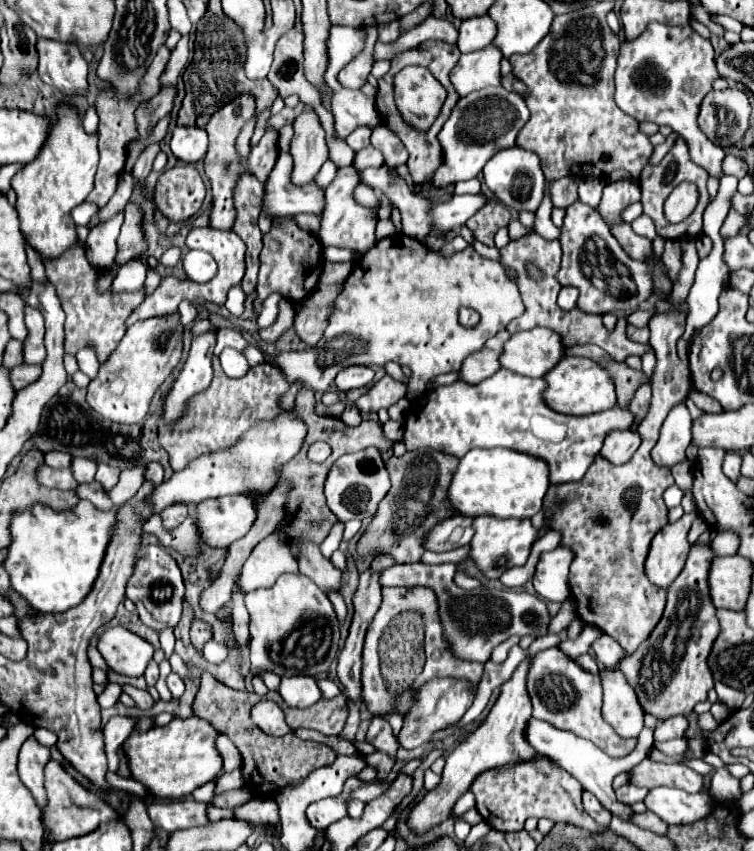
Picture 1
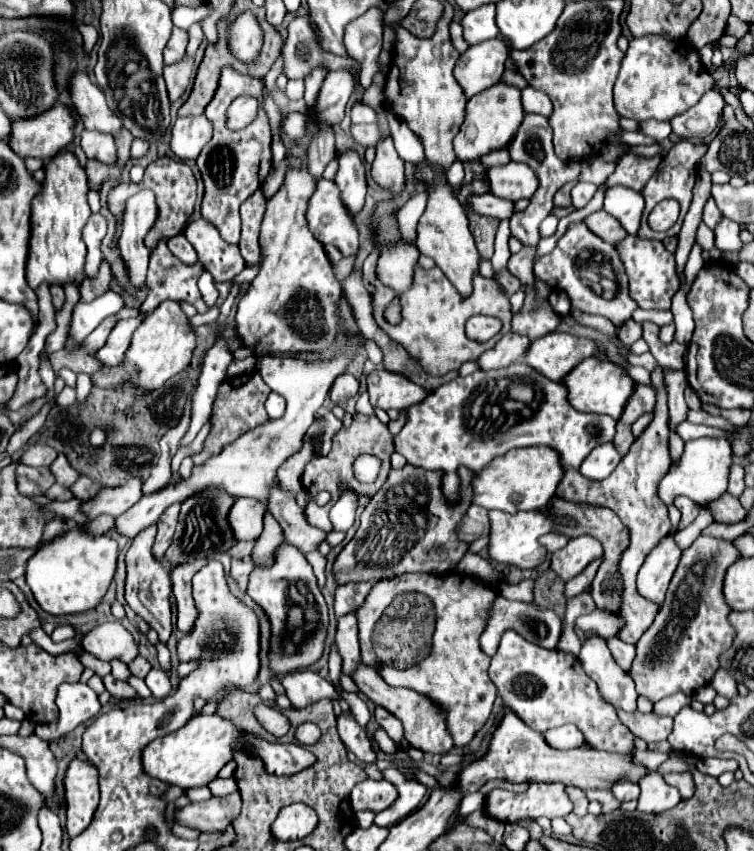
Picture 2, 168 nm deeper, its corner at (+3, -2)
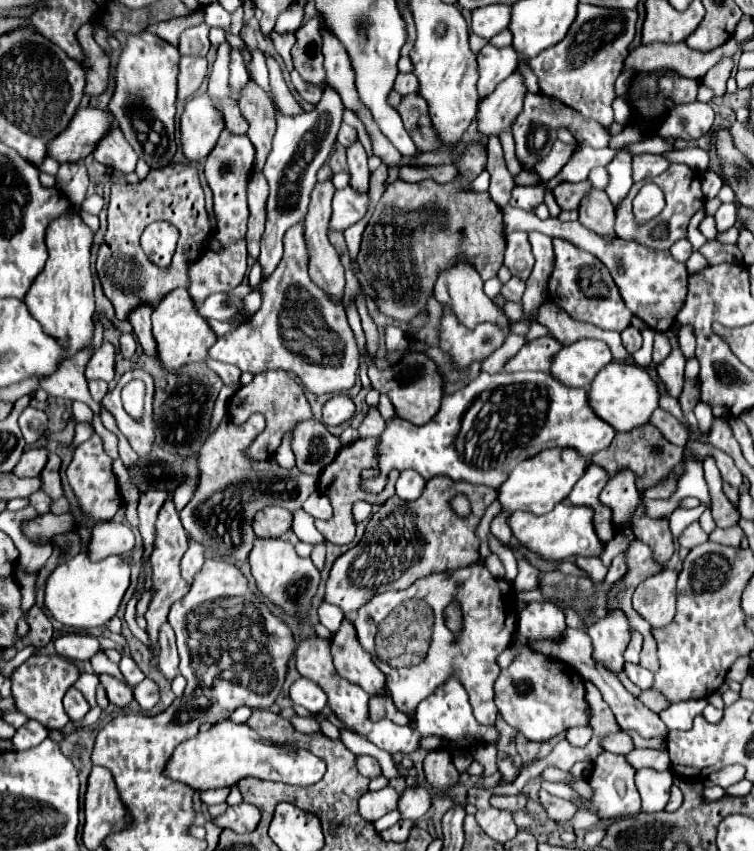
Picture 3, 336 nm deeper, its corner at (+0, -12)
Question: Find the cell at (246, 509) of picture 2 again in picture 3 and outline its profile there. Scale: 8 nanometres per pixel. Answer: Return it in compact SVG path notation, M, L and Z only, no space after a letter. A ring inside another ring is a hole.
M269 505L255 515L253 531L257 537L283 537L291 529L291 523L291 511L277 505Z

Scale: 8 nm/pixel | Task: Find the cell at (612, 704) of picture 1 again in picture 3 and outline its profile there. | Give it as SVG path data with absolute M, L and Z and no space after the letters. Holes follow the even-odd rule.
M611 609L605 617L595 621L587 629L593 647L595 647L595 659L603 661L609 669L621 671L625 659L625 647L631 641L631 625L623 609Z

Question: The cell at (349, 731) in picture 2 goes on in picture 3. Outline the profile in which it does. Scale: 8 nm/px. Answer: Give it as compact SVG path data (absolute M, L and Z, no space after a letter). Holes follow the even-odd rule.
M357 757L357 767L361 773L365 773L369 779L375 779L377 775L381 775L381 767L375 759L371 757Z

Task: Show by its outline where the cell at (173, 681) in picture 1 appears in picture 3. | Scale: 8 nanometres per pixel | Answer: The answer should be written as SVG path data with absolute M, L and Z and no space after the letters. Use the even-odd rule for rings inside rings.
M145 679L137 687L133 687L133 697L143 711L149 711L159 701L159 687L151 679Z

